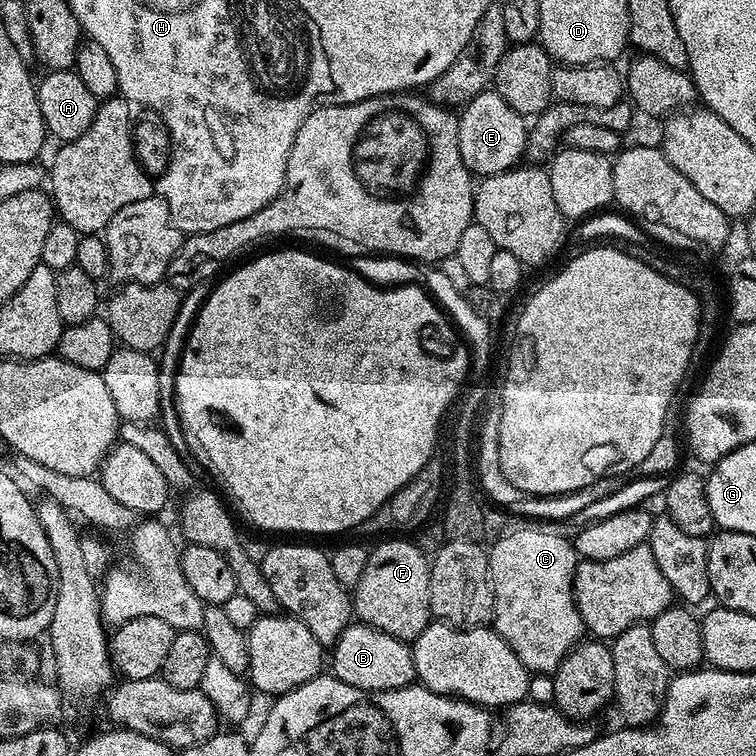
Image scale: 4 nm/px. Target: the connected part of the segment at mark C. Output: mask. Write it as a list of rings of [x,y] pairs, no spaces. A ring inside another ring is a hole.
[[[516,528],[513,532],[508,532],[493,548],[488,552],[488,573],[492,579],[492,593],[494,594],[494,610],[492,618],[496,632],[506,642],[506,646],[510,646],[510,650],[514,650],[514,654],[518,654],[518,658],[522,662],[522,666],[526,666],[529,673],[532,674],[552,674],[555,673],[556,667],[563,662],[569,652],[585,639],[586,629],[580,611],[576,605],[576,599],[572,593],[572,576],[576,572],[578,560],[574,555],[574,544],[571,539],[568,540],[560,532],[551,532],[548,528]]]

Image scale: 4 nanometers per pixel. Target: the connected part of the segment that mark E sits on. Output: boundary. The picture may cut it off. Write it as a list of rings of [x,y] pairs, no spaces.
[[[494,90],[479,92],[471,102],[463,105],[458,116],[458,150],[462,154],[462,162],[476,178],[517,167],[526,152],[528,129],[525,117],[506,106],[506,98]]]

